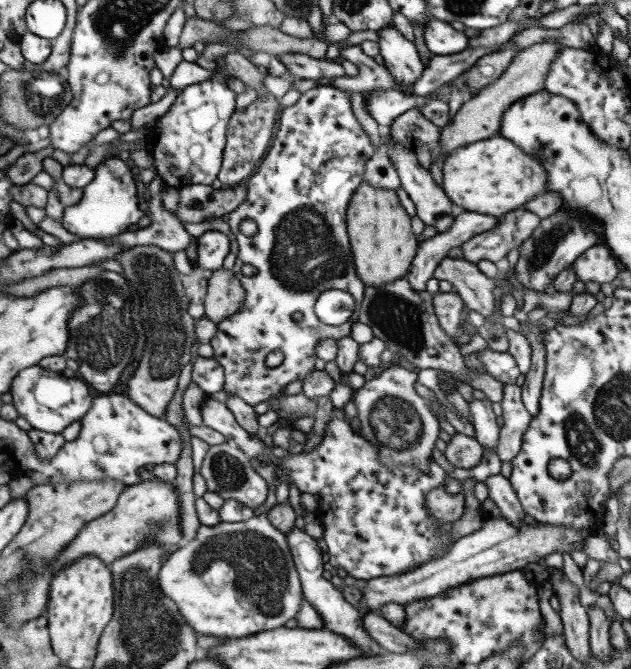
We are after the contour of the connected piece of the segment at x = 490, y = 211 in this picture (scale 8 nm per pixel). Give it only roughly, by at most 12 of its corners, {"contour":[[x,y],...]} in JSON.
{"contour":[[499,134],[442,163],[444,192],[500,218],[546,192],[548,173]]}

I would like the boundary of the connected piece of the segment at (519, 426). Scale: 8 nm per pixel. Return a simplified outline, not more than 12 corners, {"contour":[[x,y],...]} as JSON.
{"contour":[[504,385],[503,426],[495,452],[503,462],[520,452],[532,416],[520,386]]}

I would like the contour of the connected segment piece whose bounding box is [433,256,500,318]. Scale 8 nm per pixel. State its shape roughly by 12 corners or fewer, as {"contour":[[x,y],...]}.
{"contour":[[445,256],[433,272],[468,310],[492,318],[500,282],[476,263]]}

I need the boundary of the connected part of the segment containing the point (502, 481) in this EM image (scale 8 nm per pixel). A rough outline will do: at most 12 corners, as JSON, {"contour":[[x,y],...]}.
{"contour":[[499,473],[484,482],[504,518],[516,528],[525,513],[509,478]]}

